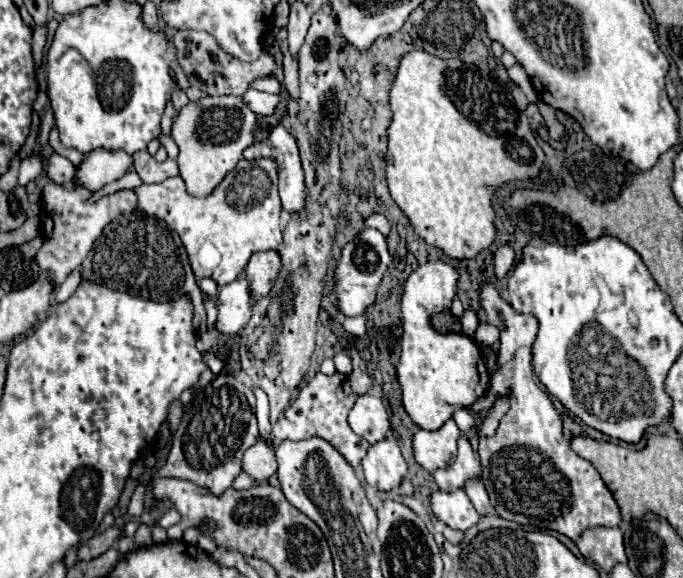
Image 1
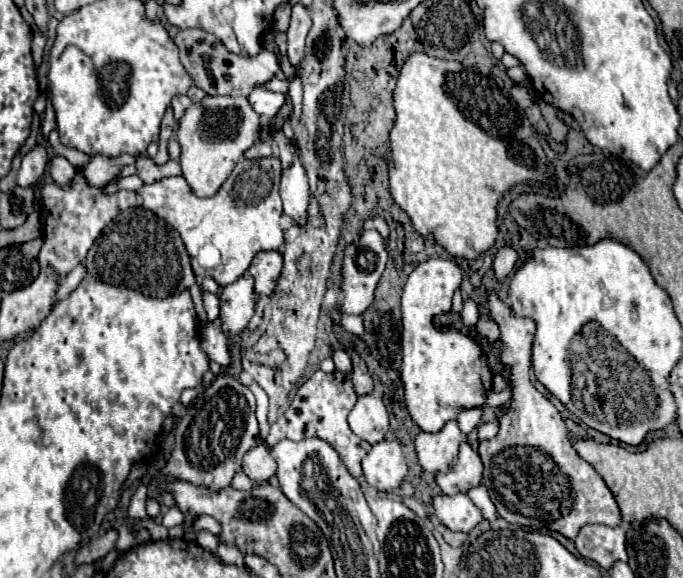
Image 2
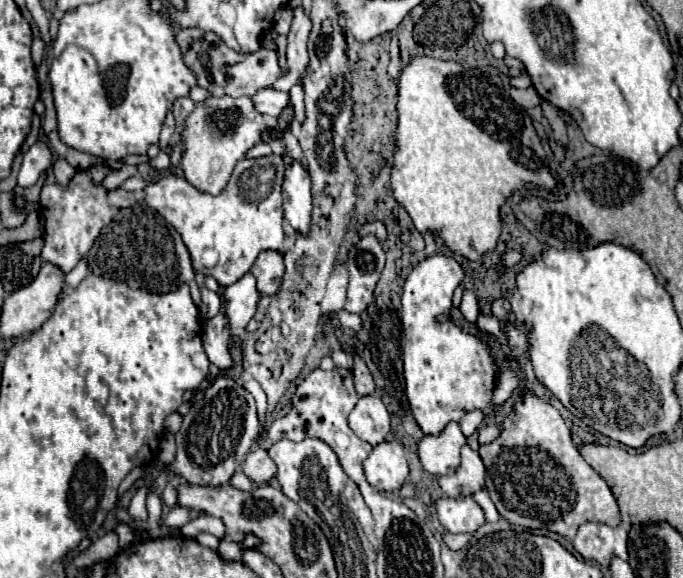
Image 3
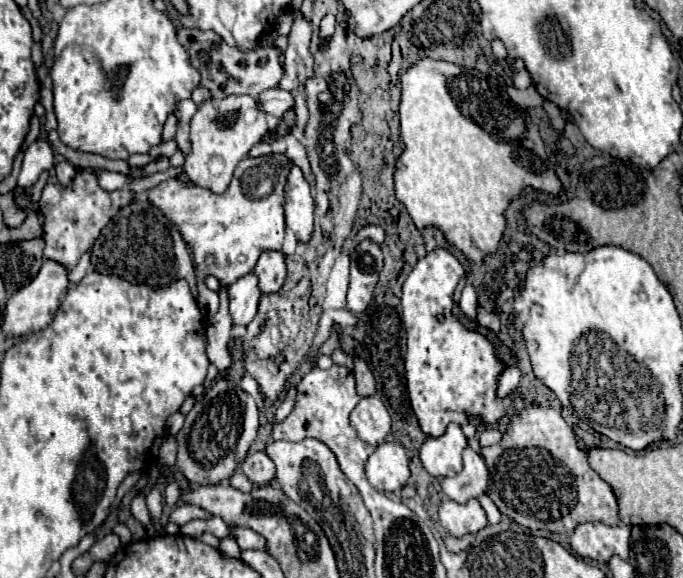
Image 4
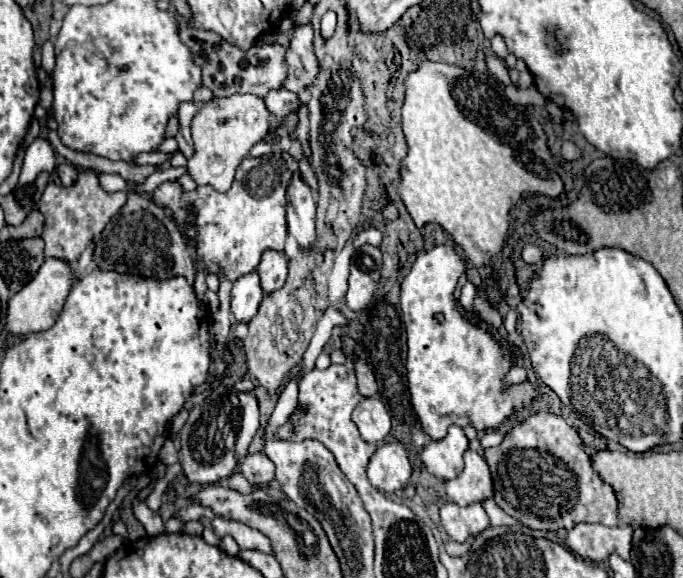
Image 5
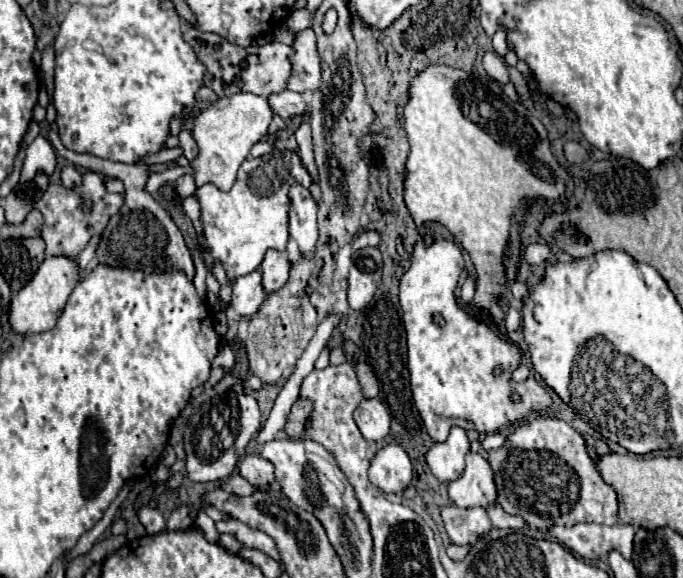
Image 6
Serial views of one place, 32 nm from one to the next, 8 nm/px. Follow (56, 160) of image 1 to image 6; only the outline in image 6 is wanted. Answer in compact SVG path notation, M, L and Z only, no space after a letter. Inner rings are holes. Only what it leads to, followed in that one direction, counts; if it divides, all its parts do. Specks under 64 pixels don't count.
M70 164L70 166L64 166L62 168L62 184L66 186L66 188L78 188L80 184L82 184L82 170L80 168L76 168L74 164Z

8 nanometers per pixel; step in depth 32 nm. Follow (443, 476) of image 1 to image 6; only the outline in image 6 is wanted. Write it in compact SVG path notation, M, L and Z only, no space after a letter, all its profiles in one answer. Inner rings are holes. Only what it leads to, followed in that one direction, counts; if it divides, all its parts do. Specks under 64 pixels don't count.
M470 452L466 456L464 474L452 484L448 484L448 494L450 500L460 508L496 506L498 492L496 492L496 482L494 482L494 472L490 468L490 462L480 454Z

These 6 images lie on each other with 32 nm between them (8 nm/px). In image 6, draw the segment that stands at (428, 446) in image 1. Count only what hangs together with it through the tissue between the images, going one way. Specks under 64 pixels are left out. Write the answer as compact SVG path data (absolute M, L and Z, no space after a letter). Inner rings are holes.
M458 426L450 430L450 436L446 442L434 444L430 452L426 454L426 462L432 470L432 474L448 484L452 480L458 480L466 468L466 454L470 452L470 440L466 432Z

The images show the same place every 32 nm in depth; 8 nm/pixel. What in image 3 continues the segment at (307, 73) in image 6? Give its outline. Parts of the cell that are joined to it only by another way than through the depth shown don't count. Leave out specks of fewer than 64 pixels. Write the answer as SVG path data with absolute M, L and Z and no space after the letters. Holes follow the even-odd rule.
M302 8L294 10L294 20L288 32L288 50L286 50L286 74L276 80L272 88L288 92L294 84L302 82L308 66L310 66L310 56L308 56L308 36L312 30L310 18L304 14Z

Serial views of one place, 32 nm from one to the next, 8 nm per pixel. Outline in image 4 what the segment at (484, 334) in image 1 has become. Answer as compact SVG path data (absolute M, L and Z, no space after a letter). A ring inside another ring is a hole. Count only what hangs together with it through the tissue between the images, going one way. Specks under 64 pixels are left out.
M478 304L478 324L498 332L500 330L500 316L496 312L488 312L484 306Z

